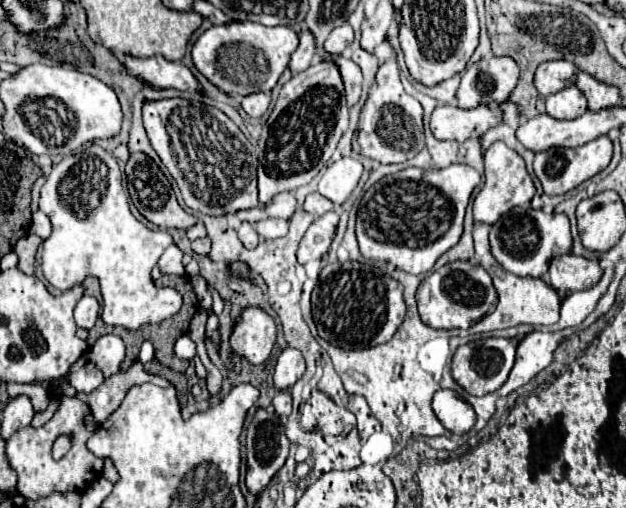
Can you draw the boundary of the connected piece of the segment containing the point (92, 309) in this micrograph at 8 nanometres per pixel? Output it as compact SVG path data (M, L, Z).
M83 296L75 308L75 322L79 328L91 330L99 318L99 302L93 296Z

